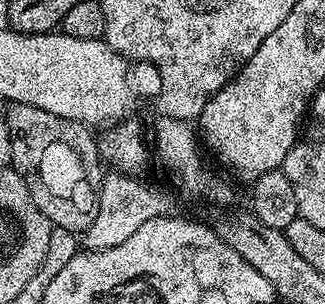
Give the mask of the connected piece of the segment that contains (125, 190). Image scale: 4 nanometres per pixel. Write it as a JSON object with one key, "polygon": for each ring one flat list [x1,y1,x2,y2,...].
{"polygon":[[109,172,102,177,99,216,95,216,95,224,91,224,91,228,87,228,83,235,86,251,115,248,115,244,123,244,123,240,127,240,127,236,138,230,141,224,147,224,147,220,164,218,170,213,168,192,143,179,120,172]]}

